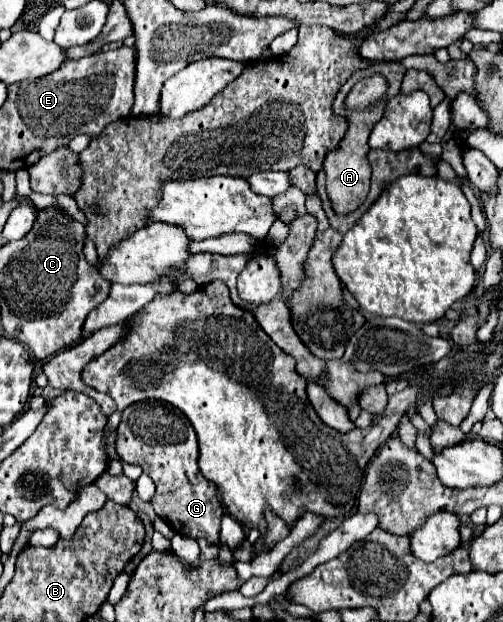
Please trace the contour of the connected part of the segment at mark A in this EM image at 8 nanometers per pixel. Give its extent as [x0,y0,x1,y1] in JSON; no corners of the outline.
[324,98,386,214]

